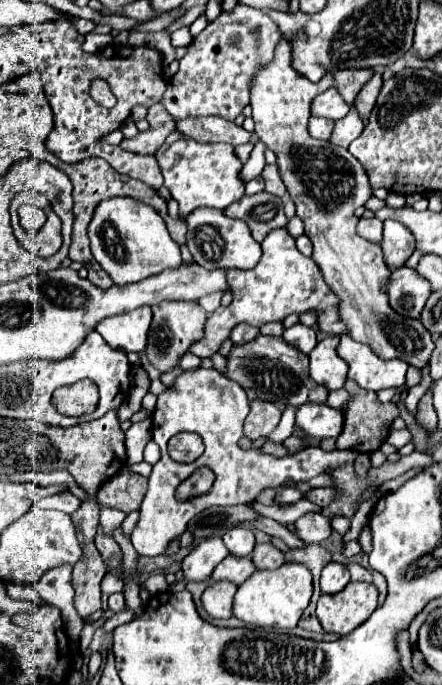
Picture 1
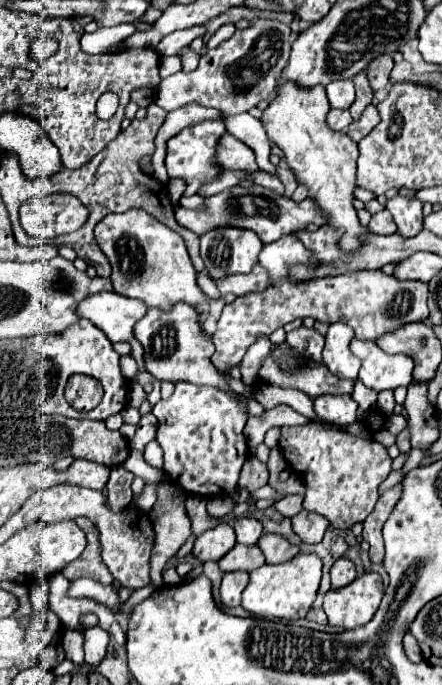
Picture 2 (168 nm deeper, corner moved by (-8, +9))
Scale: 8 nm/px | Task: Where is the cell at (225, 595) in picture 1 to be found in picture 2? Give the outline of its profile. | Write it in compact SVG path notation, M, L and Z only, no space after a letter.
M244 571L226 573L224 579L222 579L222 587L220 587L222 603L228 605L228 607L238 607L240 595L242 595L246 585L248 585L248 573L244 573Z

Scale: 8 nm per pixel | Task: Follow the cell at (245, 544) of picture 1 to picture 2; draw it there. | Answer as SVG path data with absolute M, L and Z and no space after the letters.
M242 515L234 521L234 531L236 531L238 543L256 545L262 535L262 523L250 515Z

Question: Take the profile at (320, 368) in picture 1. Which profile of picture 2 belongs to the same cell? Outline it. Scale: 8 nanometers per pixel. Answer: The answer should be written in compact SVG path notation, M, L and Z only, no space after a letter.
M332 323L326 333L326 345L322 353L322 363L340 379L356 379L360 369L360 359L350 353L350 339L354 329L346 323Z

